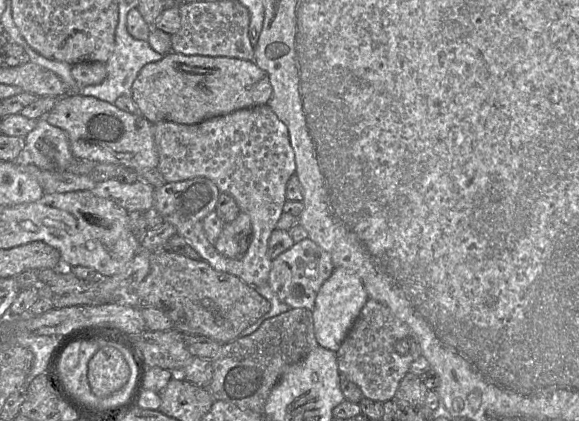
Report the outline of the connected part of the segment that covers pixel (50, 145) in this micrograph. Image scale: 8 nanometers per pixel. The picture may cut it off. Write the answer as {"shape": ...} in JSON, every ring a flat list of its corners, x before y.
{"shape":[[46,115,37,120,36,127,25,137,25,157,41,170,50,172,67,171,75,159,67,133,50,125]]}

